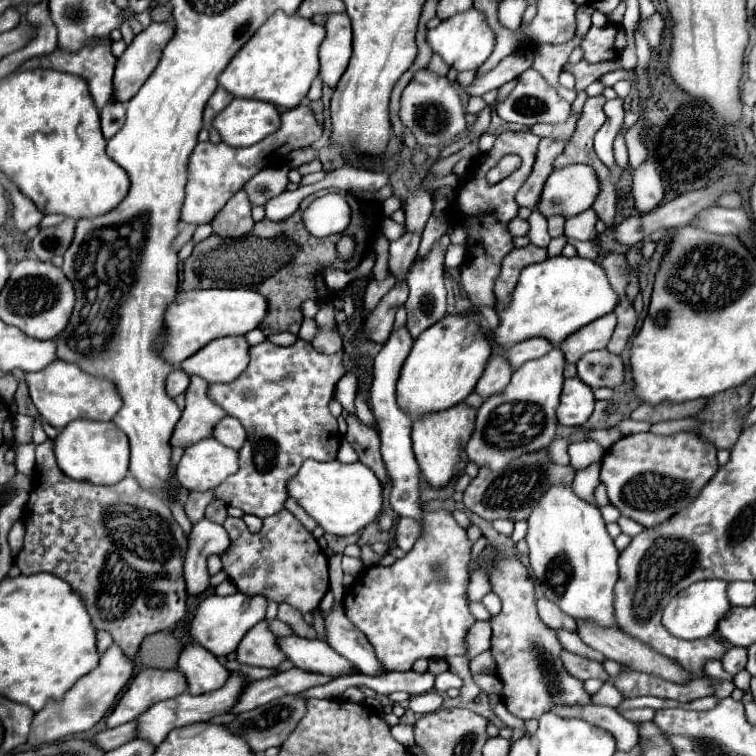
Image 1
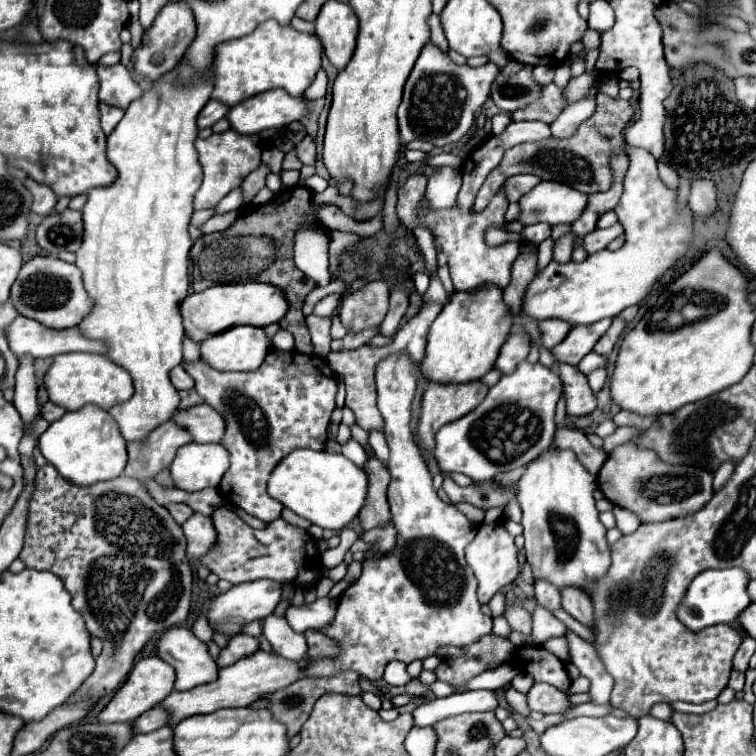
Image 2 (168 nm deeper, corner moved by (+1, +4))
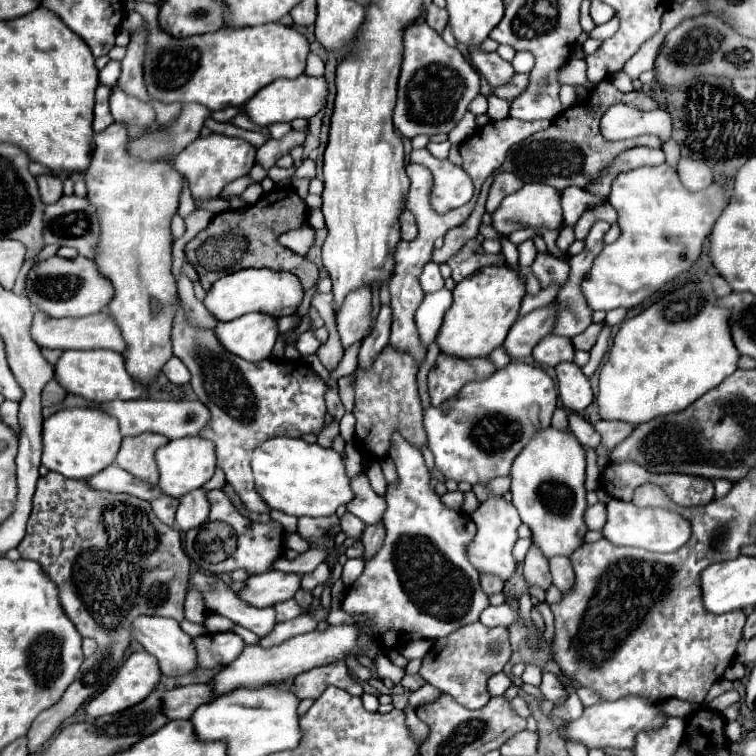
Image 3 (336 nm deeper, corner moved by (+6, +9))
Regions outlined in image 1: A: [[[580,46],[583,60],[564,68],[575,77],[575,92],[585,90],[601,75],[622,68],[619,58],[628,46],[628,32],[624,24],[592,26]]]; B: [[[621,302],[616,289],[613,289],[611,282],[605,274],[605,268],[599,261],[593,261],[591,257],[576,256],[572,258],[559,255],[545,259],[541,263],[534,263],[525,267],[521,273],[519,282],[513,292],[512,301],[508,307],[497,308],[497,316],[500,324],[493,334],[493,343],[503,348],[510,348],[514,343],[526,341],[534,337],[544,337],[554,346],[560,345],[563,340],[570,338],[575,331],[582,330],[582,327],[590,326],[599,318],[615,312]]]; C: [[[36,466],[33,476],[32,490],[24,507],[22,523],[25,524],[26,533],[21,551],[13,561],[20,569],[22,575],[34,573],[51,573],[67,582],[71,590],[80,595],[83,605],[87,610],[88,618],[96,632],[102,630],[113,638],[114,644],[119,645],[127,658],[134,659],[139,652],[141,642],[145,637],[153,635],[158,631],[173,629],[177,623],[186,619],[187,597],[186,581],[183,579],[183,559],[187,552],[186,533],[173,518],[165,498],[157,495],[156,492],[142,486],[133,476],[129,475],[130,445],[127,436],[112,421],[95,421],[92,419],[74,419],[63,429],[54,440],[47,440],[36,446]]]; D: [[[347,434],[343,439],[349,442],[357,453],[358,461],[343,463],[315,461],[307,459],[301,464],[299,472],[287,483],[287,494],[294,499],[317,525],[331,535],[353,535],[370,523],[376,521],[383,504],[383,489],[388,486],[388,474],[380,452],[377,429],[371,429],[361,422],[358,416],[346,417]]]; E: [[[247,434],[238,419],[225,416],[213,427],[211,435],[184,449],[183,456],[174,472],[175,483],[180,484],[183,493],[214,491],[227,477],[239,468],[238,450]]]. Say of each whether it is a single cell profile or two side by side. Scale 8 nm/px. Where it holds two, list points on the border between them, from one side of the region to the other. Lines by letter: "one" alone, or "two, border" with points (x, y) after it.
A: two, border (618, 59), (596, 62), (583, 60)
B: one
C: two, border (52, 440), (56, 464), (69, 477), (93, 484), (107, 485), (114, 484), (128, 475)
D: two, border (358, 461), (362, 462), (384, 487)
E: two, border (210, 436), (222, 444), (237, 450)

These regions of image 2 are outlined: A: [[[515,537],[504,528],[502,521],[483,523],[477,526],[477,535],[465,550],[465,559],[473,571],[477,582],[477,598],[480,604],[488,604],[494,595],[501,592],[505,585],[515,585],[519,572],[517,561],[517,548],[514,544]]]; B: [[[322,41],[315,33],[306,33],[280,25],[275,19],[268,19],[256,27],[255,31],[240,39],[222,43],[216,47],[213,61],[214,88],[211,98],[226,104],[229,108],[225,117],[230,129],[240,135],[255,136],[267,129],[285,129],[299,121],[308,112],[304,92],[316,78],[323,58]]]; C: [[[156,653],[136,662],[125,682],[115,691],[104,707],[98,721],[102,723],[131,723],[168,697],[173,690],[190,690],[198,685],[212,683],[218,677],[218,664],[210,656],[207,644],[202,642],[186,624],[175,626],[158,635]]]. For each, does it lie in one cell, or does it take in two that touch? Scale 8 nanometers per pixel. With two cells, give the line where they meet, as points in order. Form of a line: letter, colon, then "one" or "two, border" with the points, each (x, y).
A: one
B: two, border (302, 97), (295, 97), (283, 88), (276, 87), (258, 92), (228, 107)
C: two, border (156, 653), (173, 668), (175, 673), (175, 689)

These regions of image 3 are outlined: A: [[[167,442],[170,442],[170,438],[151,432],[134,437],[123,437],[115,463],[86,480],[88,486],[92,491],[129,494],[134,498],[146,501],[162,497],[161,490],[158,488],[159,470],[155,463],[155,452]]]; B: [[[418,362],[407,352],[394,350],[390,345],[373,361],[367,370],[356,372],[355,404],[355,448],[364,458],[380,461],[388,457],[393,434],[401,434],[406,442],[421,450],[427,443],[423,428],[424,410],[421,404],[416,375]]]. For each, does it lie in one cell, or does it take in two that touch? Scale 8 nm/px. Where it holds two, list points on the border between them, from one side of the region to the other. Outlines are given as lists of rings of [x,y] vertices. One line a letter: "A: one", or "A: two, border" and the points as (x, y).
A: two, border (115, 464), (150, 485), (157, 486)
B: one

